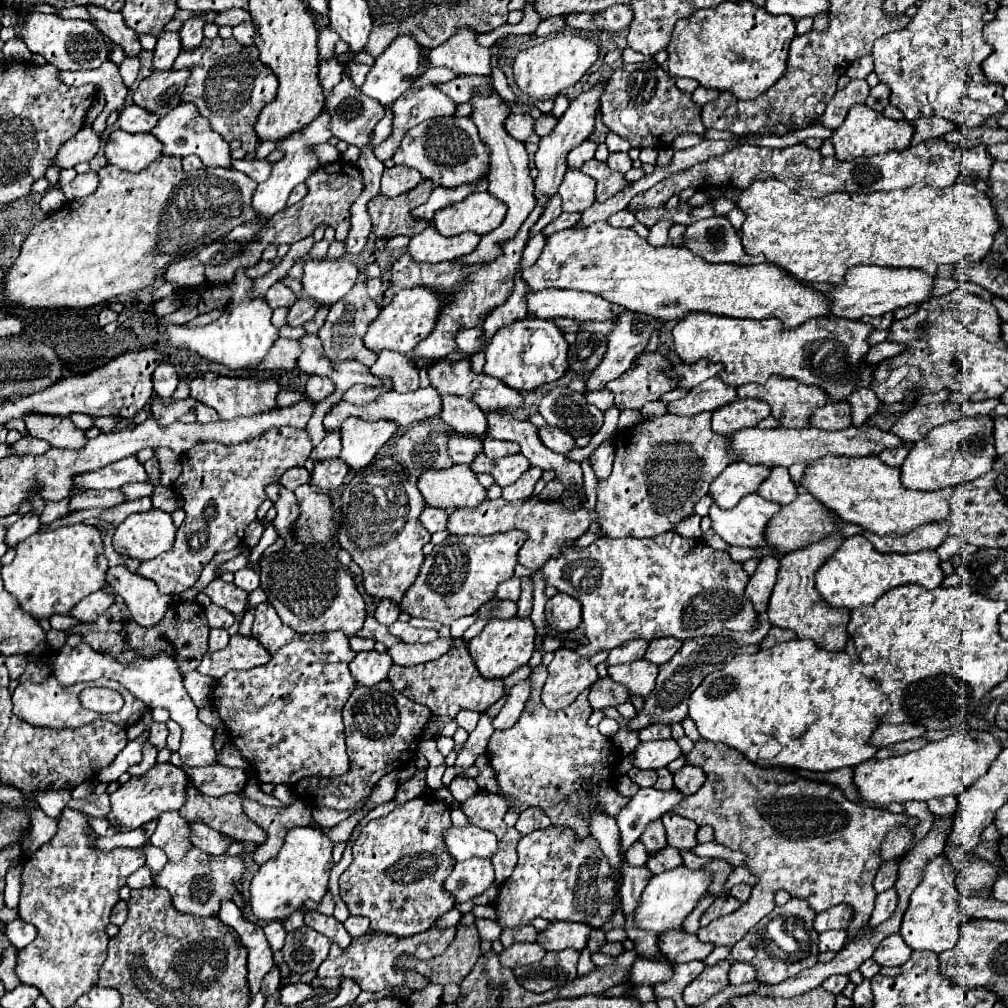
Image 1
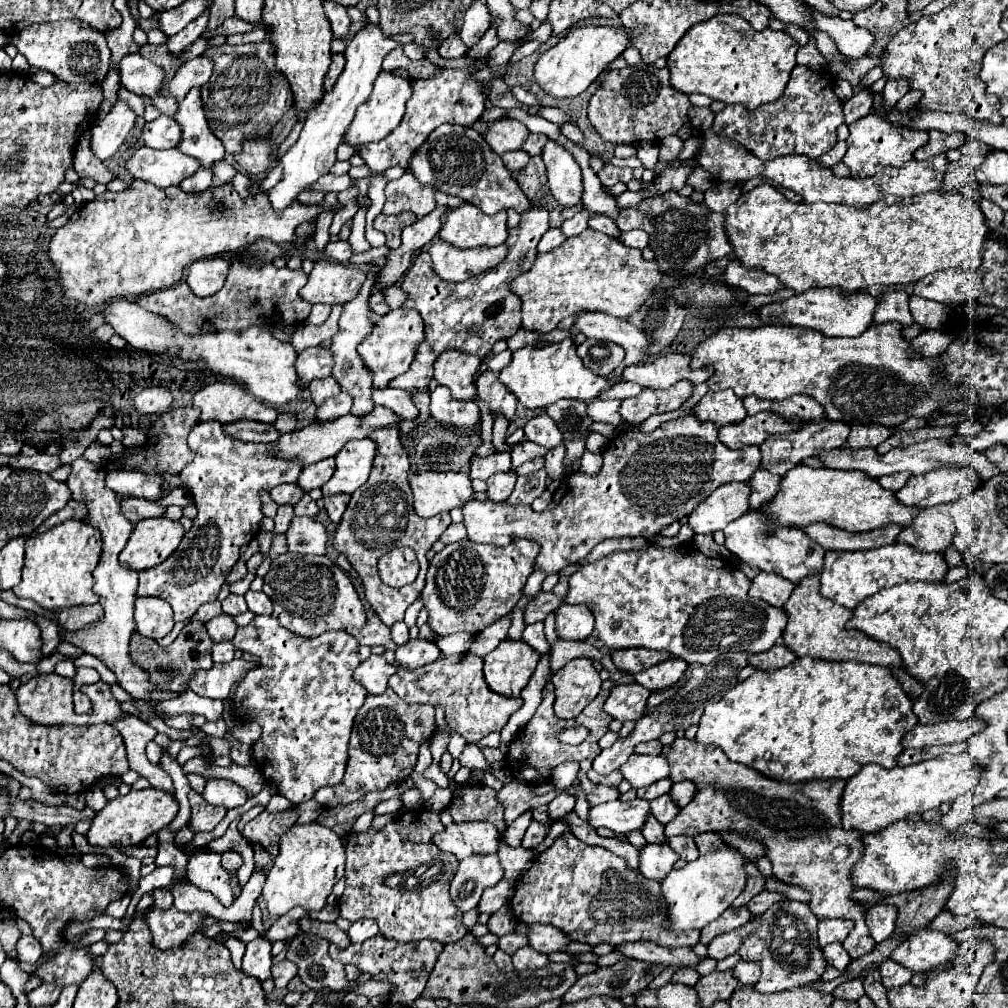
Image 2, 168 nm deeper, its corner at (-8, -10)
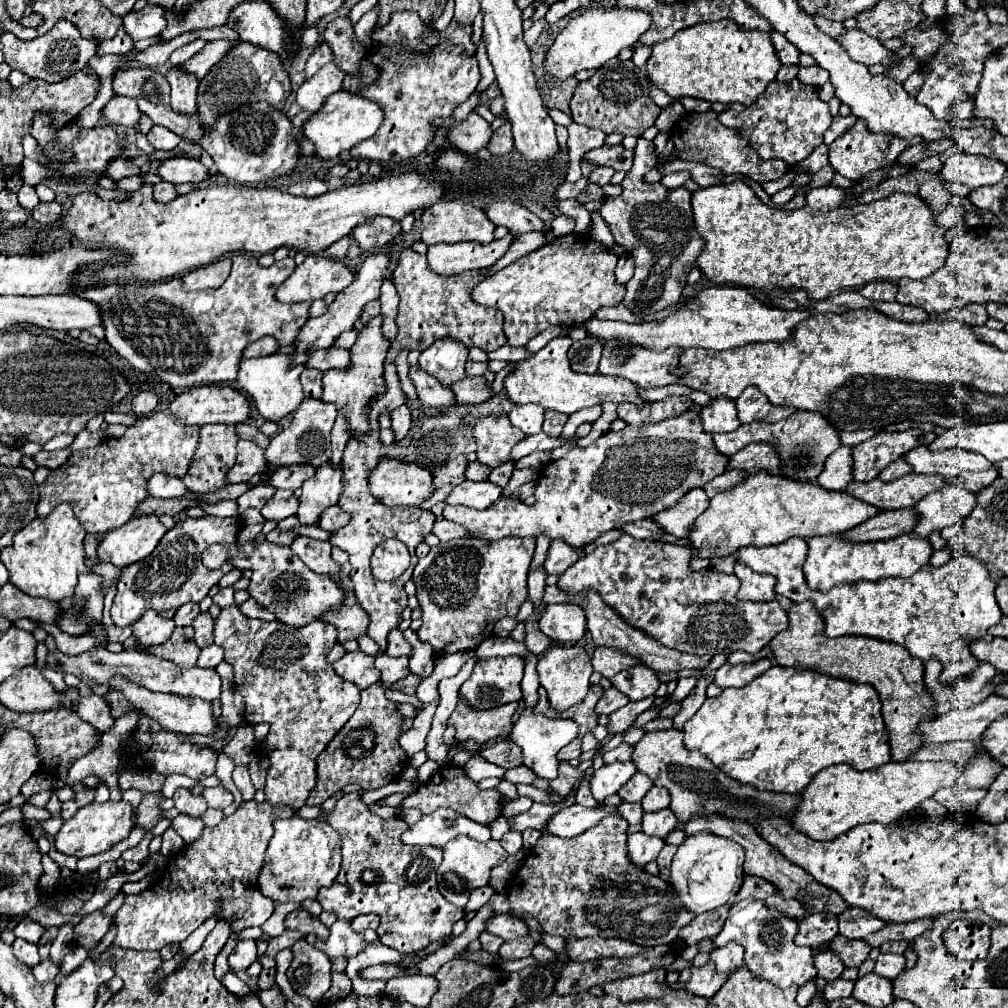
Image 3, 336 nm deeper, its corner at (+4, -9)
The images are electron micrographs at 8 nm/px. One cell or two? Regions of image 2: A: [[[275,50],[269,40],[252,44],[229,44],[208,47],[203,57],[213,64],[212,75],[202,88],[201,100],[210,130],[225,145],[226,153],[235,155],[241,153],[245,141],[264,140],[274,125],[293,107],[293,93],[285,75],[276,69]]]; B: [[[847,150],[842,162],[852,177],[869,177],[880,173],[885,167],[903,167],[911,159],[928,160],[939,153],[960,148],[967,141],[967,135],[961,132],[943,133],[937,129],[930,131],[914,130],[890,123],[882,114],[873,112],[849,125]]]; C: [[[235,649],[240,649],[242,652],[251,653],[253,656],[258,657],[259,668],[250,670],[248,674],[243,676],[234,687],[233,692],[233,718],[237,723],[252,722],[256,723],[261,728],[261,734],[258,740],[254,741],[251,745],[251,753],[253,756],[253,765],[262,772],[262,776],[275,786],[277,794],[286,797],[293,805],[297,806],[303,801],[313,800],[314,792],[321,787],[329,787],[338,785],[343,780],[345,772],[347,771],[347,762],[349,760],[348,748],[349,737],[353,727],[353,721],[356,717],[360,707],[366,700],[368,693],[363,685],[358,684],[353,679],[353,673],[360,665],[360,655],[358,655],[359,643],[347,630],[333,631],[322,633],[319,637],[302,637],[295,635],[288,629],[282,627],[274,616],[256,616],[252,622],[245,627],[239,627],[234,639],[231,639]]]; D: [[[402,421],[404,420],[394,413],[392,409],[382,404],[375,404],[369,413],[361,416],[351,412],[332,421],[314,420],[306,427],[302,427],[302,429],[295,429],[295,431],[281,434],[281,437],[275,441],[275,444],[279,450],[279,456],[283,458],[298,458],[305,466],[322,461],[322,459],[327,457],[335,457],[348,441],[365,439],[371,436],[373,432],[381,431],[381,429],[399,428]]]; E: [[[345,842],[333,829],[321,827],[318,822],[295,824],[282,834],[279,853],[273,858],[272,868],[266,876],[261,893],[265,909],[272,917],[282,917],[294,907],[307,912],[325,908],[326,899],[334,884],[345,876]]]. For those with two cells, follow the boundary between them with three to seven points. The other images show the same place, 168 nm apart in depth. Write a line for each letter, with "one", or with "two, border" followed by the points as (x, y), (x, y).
A: one
B: two, border (927, 132), (927, 143), (912, 155), (913, 158)
C: one
D: one
E: one

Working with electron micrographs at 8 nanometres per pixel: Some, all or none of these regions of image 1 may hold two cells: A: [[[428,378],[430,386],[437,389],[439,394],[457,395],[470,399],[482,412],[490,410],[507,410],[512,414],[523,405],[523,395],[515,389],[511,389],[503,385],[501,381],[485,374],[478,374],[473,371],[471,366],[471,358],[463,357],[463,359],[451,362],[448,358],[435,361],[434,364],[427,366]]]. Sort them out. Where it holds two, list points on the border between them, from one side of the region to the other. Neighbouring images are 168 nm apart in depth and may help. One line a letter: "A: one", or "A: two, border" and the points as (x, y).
A: one

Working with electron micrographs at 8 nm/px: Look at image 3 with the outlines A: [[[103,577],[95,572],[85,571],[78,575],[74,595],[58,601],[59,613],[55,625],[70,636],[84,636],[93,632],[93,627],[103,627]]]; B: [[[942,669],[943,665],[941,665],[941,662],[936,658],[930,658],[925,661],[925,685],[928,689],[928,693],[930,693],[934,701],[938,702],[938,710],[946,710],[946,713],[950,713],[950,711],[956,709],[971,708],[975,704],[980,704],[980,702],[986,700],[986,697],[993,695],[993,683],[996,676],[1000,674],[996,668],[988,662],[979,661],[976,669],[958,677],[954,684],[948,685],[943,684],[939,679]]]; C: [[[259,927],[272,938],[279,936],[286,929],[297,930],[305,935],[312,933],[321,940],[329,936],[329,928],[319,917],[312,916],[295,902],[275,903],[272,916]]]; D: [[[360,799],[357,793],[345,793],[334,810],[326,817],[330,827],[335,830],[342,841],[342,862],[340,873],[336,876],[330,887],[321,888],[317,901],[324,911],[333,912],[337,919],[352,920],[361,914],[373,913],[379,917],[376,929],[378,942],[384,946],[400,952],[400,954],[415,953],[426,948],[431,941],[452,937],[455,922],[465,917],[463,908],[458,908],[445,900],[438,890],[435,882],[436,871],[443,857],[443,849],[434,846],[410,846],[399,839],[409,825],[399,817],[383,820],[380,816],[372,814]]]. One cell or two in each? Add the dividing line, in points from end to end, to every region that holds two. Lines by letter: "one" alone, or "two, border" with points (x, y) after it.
A: one
B: one
C: two, border (300, 907), (290, 911), (285, 916), (284, 924), (286, 928)
D: one

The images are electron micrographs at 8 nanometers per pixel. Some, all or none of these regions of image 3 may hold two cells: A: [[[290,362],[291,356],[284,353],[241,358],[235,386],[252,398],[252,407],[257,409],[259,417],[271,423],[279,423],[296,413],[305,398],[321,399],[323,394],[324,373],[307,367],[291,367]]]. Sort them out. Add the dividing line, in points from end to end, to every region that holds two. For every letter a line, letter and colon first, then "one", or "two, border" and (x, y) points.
A: two, border (305, 367), (299, 374), (299, 381), (305, 397)

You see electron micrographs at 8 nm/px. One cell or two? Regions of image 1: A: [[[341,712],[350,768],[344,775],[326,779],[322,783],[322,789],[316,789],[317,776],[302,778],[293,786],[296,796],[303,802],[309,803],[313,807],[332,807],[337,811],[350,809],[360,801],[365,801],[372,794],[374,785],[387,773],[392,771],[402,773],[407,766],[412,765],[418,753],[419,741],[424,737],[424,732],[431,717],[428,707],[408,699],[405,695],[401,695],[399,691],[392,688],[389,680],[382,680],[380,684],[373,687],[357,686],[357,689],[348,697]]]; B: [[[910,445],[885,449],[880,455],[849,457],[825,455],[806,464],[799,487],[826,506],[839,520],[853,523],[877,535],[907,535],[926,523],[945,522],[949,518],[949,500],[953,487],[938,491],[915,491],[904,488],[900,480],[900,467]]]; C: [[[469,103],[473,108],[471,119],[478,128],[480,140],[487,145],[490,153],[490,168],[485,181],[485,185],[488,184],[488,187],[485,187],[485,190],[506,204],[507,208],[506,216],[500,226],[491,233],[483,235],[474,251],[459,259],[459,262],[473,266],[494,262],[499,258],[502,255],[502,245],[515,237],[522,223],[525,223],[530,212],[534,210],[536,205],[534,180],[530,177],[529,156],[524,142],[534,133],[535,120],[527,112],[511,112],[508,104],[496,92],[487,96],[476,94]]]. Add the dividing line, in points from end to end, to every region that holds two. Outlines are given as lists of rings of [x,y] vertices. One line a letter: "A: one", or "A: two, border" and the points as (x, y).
A: one
B: two, border (877, 455), (886, 464), (898, 468)
C: two, border (511, 112), (504, 119), (503, 126), (511, 136), (523, 142)

